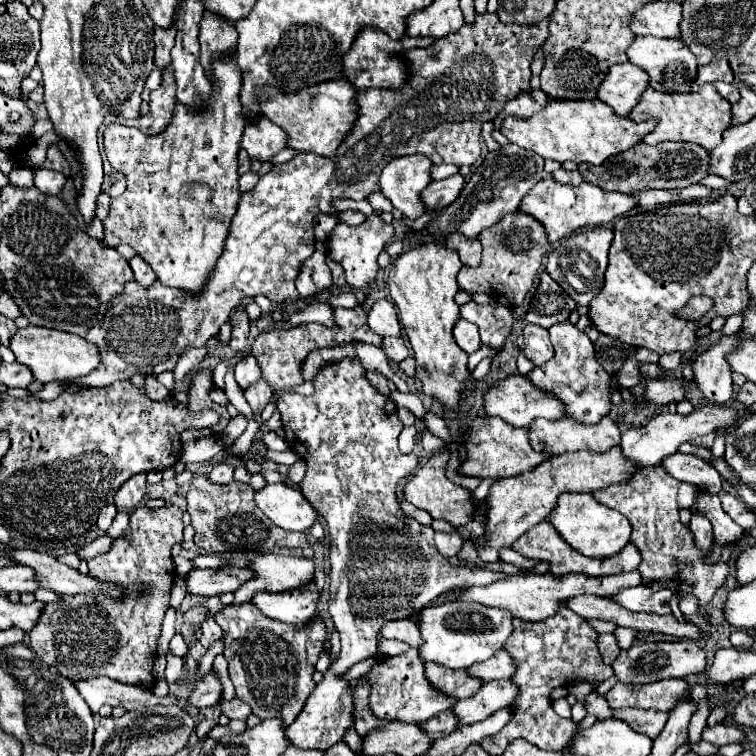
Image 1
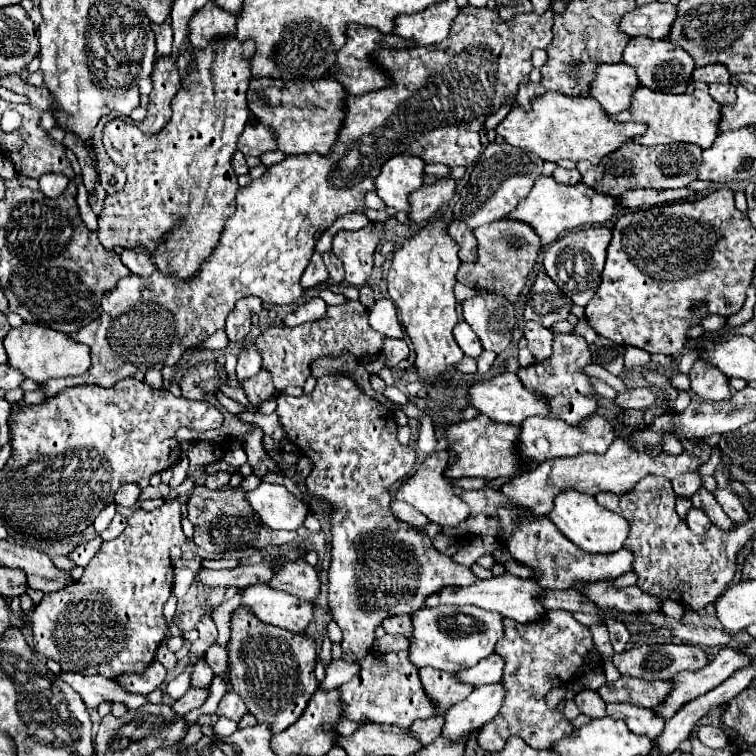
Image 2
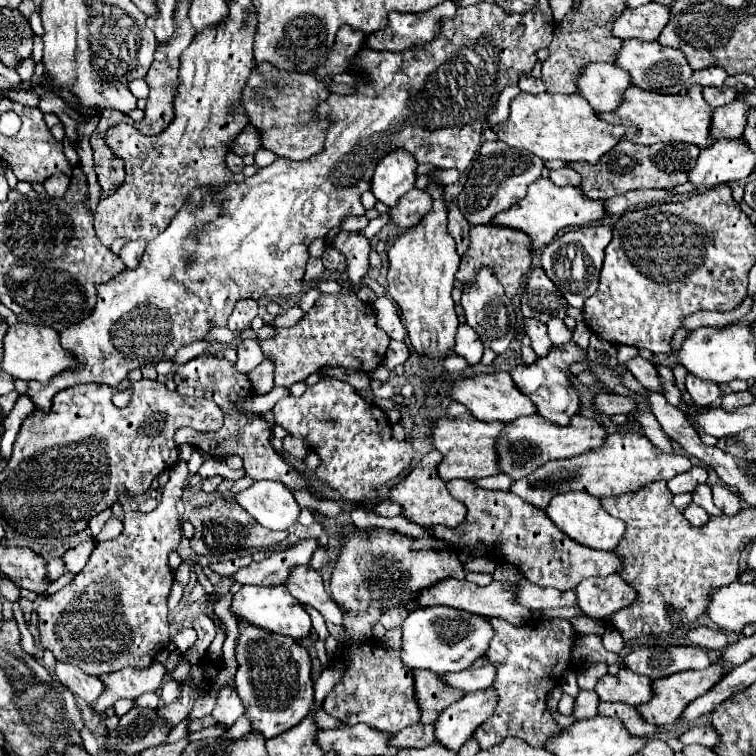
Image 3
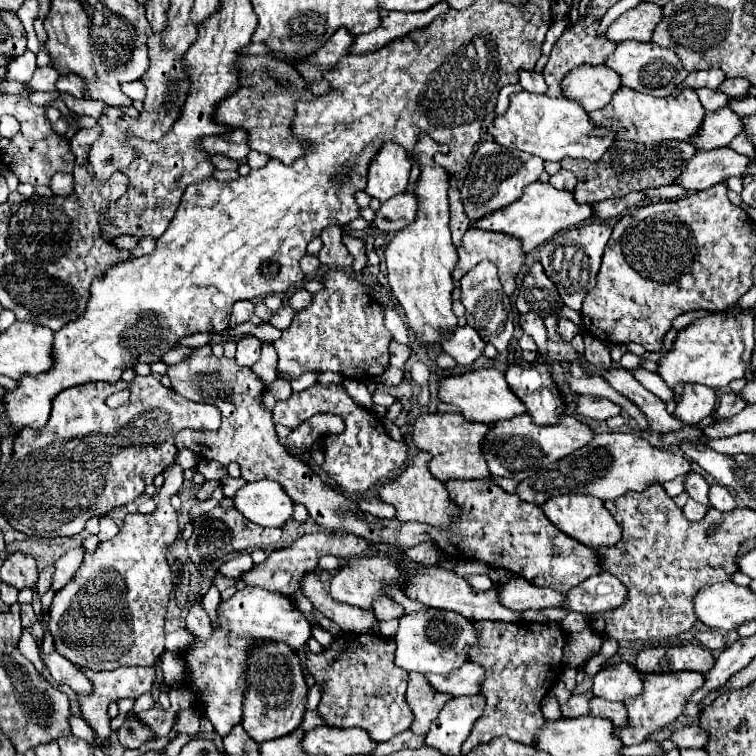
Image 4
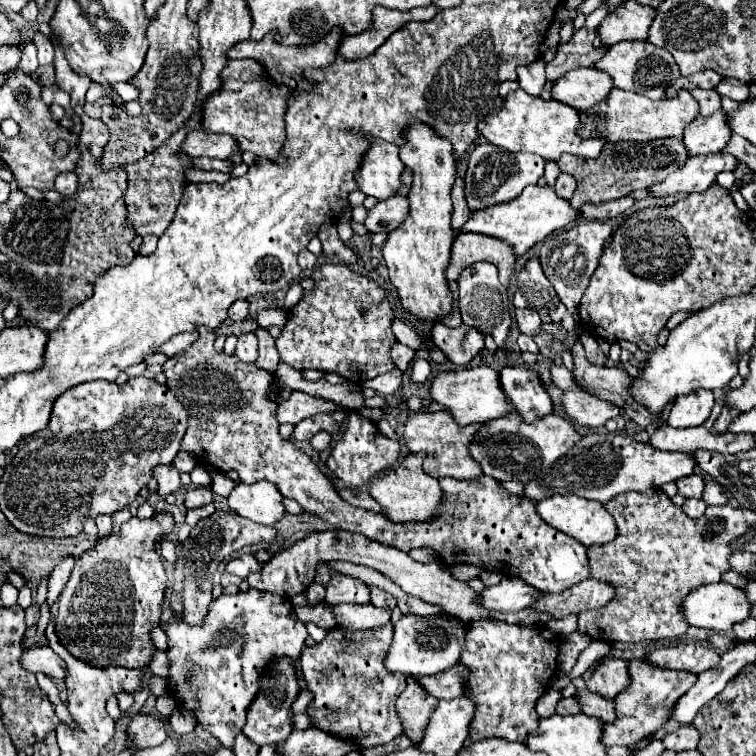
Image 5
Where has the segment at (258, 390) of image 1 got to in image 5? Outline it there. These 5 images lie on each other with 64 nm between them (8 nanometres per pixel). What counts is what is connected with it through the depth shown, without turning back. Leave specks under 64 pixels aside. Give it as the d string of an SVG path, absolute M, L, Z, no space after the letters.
M256 330L256 336L258 336L260 354L258 354L258 360L254 364L256 364L256 368L274 376L276 366L278 366L278 352L276 352L274 338L266 330Z

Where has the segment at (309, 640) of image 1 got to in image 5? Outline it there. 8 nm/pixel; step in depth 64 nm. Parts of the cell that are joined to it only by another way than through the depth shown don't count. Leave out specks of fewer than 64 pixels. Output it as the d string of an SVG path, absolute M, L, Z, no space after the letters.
M288 656L274 658L272 664L268 664L264 674L260 676L260 692L256 694L256 700L248 706L248 720L242 732L258 746L284 742L294 730L292 704L298 698L298 694L300 694L300 680L296 674L296 664L292 664Z

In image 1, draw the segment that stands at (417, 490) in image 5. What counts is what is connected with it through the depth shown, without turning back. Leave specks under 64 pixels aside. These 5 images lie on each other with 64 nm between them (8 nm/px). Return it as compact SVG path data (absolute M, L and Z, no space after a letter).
M444 450L440 454L434 454L418 472L416 476L406 484L404 488L404 498L408 502L412 502L414 506L426 510L432 514L432 518L442 518L446 522L450 522L452 526L464 526L472 520L474 516L474 496L468 488L464 486L458 486L454 482L450 482L446 478L446 466L448 466L448 460L450 460L450 452Z

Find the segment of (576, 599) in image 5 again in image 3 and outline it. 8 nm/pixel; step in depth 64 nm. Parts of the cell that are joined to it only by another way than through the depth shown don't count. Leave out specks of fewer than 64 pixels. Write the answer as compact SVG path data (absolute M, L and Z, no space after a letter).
M620 576L588 578L576 586L576 594L580 610L598 620L636 602L636 590L628 582L622 582Z

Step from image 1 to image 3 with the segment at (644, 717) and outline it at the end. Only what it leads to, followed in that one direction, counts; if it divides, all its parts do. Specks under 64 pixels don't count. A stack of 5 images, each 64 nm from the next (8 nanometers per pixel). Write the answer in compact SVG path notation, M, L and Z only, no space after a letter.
M600 702L598 706L600 716L614 716L618 720L624 722L626 730L634 736L654 736L658 732L656 724L648 724L640 712L636 710L636 706L630 704L616 704L616 702Z

